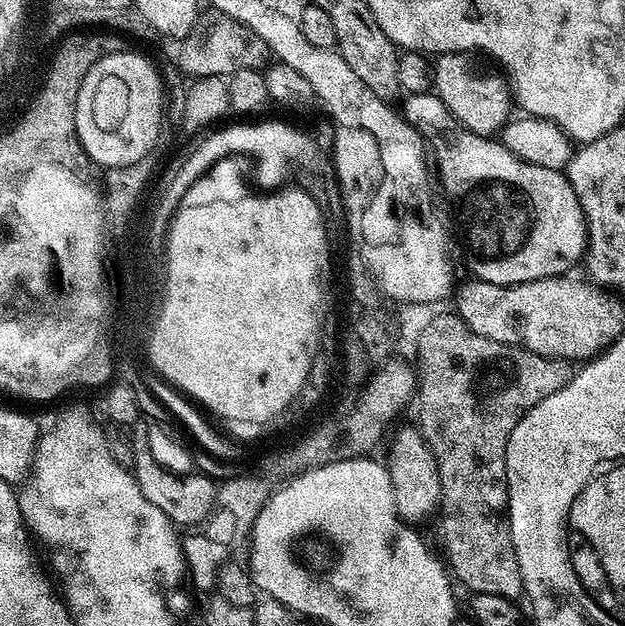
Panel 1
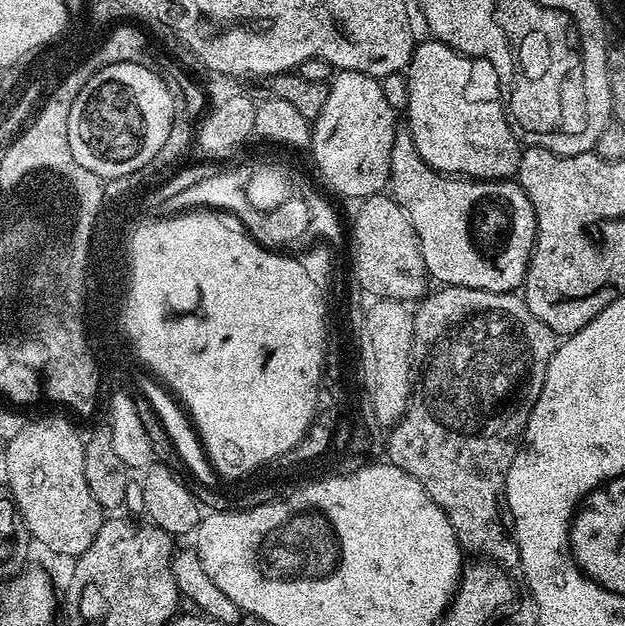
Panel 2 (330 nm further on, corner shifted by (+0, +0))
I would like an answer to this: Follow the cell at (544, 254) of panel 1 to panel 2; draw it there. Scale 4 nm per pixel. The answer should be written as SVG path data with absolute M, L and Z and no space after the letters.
M407 130L397 131L394 138L394 150L391 151L388 179L390 181L390 195L392 199L404 207L408 215L408 221L414 226L416 240L420 243L420 253L424 259L424 267L428 269L428 275L433 281L440 280L436 282L454 288L473 288L474 290L490 290L491 292L516 292L523 285L528 273L528 263L534 250L534 242L536 241L536 219L534 218L534 206L530 206L530 198L526 198L526 194L521 190L519 183L513 182L511 179L470 180L450 176L443 172L435 172L420 157L412 141L412 135Z

